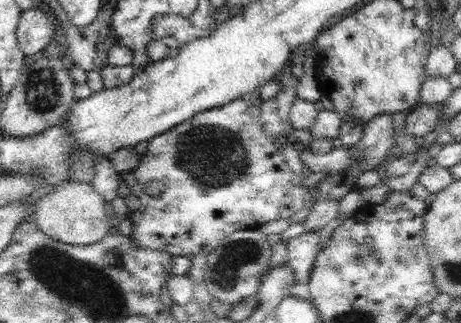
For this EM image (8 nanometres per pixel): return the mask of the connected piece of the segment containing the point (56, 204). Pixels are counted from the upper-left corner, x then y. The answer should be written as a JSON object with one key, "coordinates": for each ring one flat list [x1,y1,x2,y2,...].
{"coordinates":[[67,181,36,200,33,219,43,234,59,242,72,245,92,245,103,240,112,230,112,221,105,212,105,199,91,183]]}

